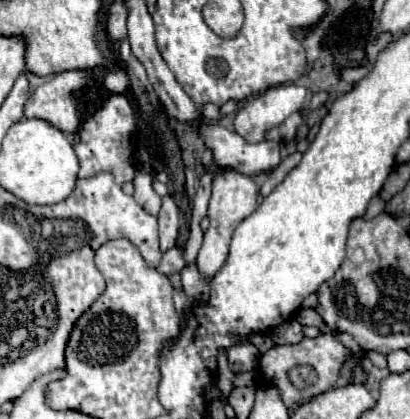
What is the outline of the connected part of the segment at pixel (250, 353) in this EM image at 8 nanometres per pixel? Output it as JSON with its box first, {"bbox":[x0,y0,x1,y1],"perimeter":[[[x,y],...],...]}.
{"bbox":[227,343,259,373],"perimeter":[[[237,343],[229,349],[227,357],[229,357],[229,365],[235,373],[241,373],[241,371],[253,371],[257,367],[257,363],[251,363],[255,361],[259,355],[257,347],[251,345],[251,343]]]}

